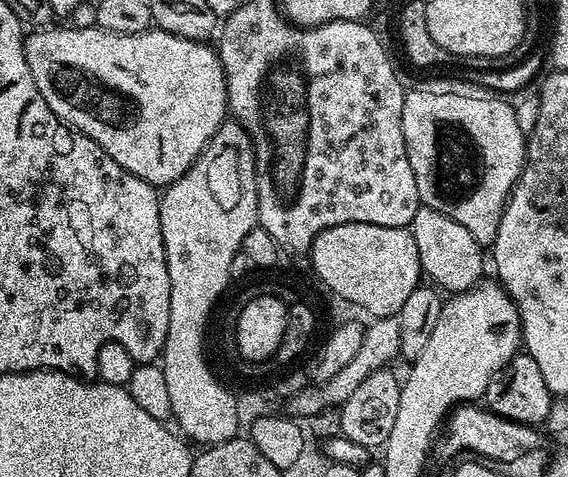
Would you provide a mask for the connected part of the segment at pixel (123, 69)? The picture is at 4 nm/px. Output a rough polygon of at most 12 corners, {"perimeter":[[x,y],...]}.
{"perimeter":[[153,27],[32,30],[46,106],[173,184],[223,124],[220,53]]}

